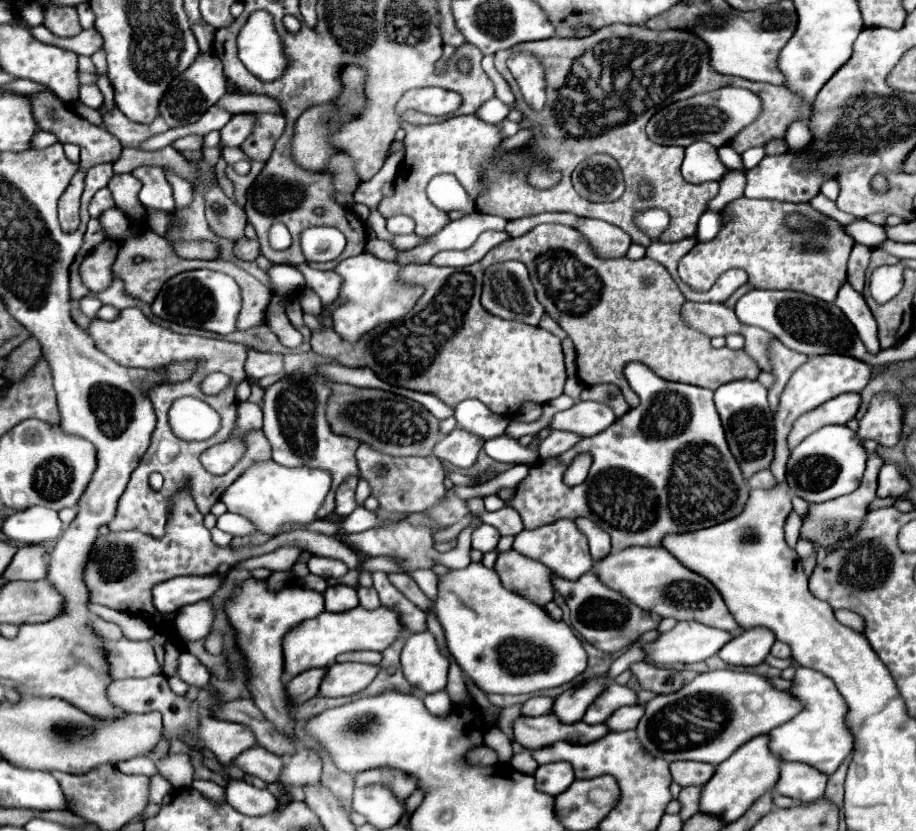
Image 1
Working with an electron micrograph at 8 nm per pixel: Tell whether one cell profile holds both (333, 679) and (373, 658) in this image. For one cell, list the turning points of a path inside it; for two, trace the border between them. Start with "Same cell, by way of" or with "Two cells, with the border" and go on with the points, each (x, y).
Two cells, with the border (336, 662), (357, 662), (371, 664), (372, 666), (378, 666)

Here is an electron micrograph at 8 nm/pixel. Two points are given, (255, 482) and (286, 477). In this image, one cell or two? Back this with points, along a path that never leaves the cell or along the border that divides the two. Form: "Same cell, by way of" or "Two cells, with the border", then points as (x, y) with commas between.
Same cell, by way of (282, 481)

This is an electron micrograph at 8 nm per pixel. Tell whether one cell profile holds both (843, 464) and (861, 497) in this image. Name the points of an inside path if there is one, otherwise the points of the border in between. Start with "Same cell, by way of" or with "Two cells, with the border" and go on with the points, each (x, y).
Two cells, with the border (810, 505), (827, 502), (828, 500), (838, 498), (838, 496), (845, 496), (854, 492), (860, 485), (865, 469), (868, 468), (867, 459), (869, 453)

